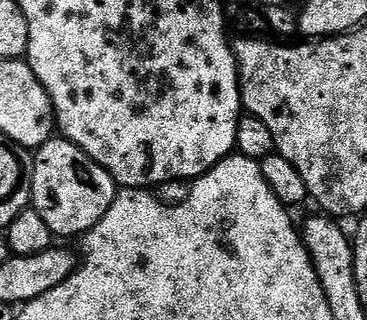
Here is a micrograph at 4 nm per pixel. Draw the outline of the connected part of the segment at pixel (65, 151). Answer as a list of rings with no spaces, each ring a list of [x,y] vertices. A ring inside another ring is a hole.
[[[53,139],[35,150],[32,167],[31,208],[46,219],[46,227],[57,237],[76,237],[89,233],[110,211],[118,192],[116,180],[96,161],[91,161],[73,141]]]

